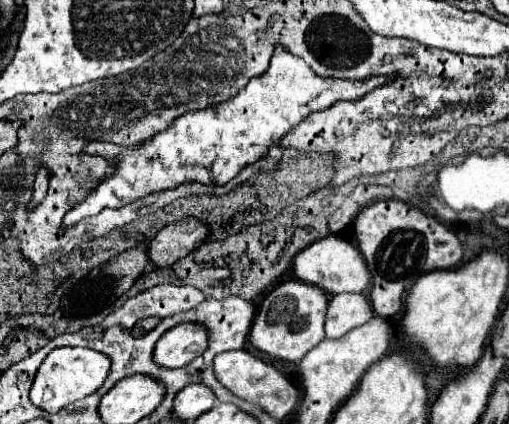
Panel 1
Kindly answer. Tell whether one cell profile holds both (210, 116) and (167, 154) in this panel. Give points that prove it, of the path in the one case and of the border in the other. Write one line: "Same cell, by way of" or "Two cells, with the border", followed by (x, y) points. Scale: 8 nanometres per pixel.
Same cell, by way of (197, 145), (172, 146)

